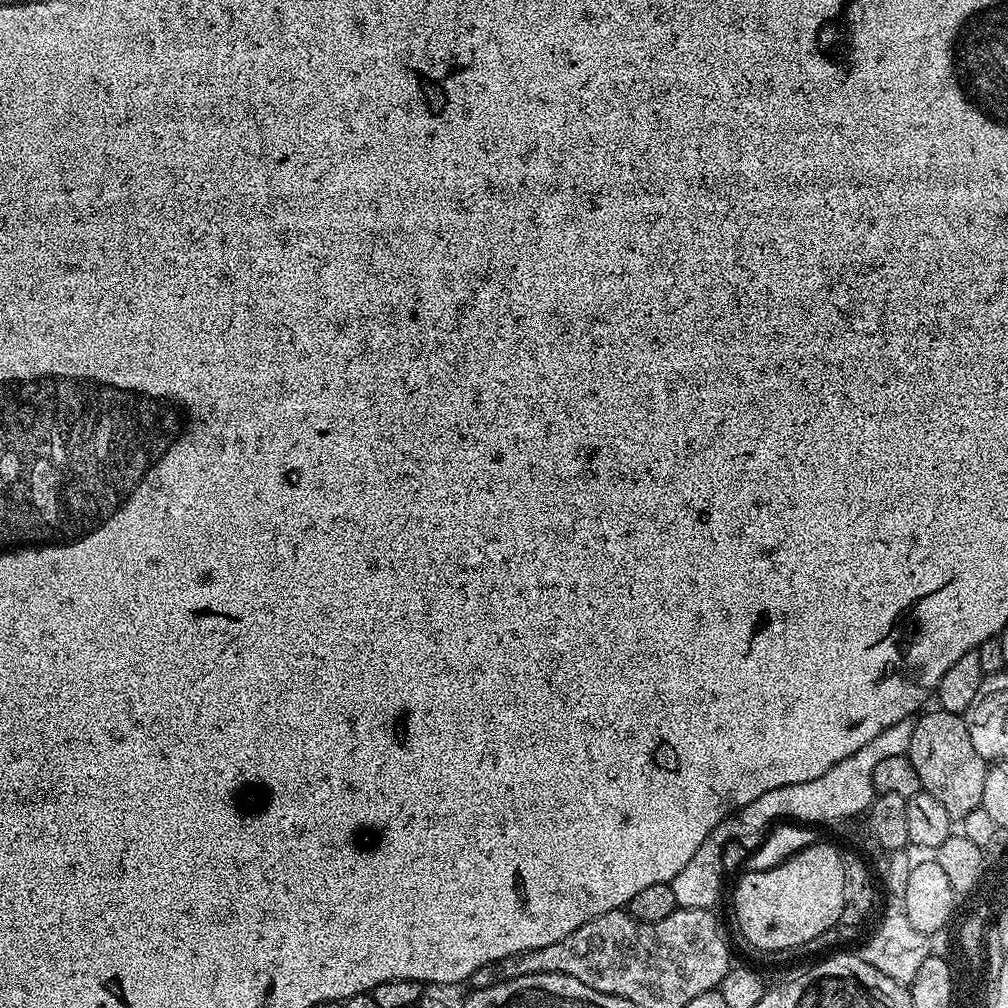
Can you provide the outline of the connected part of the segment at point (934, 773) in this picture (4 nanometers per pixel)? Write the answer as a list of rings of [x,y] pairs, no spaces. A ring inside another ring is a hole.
[[[943,710],[935,711],[925,711],[913,723],[907,758],[914,770],[918,770],[921,789],[938,798],[938,802],[946,806],[946,814],[953,818],[963,818],[970,814],[970,810],[980,807],[982,786],[987,784],[986,774],[990,764],[982,758],[982,754],[978,754],[978,750],[974,750],[974,742],[970,742],[963,715]]]

